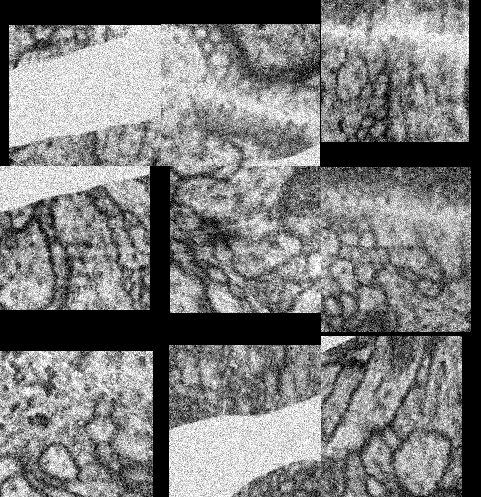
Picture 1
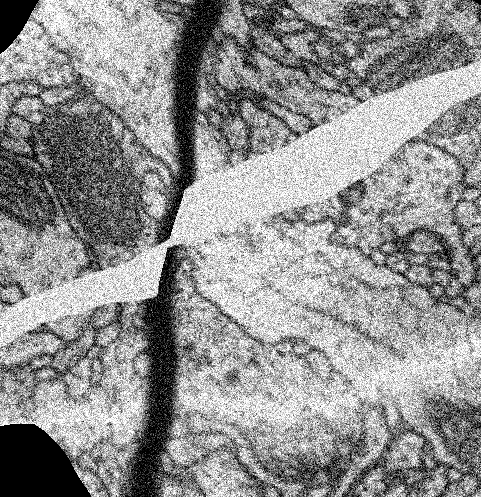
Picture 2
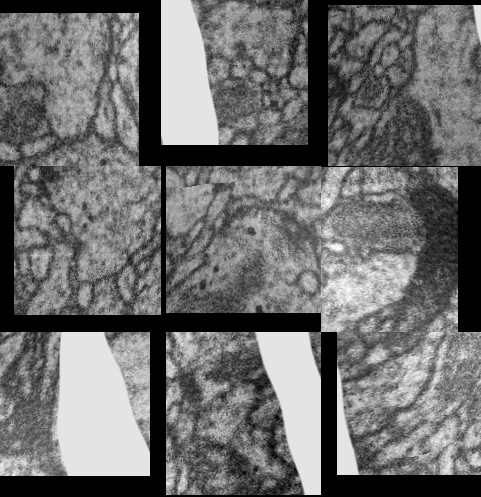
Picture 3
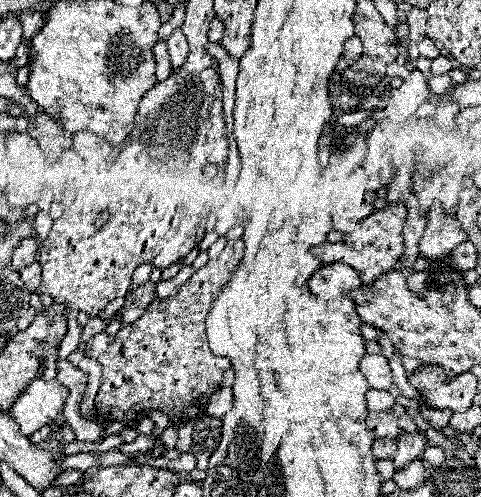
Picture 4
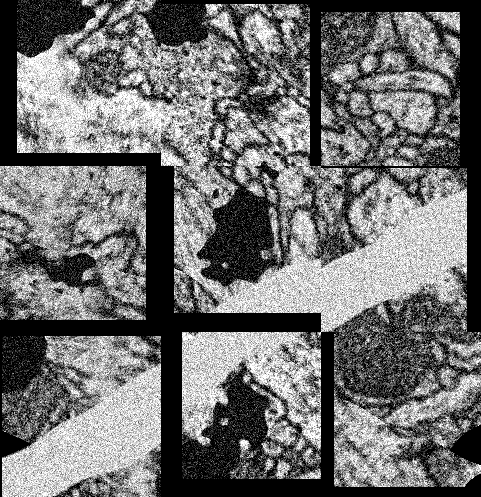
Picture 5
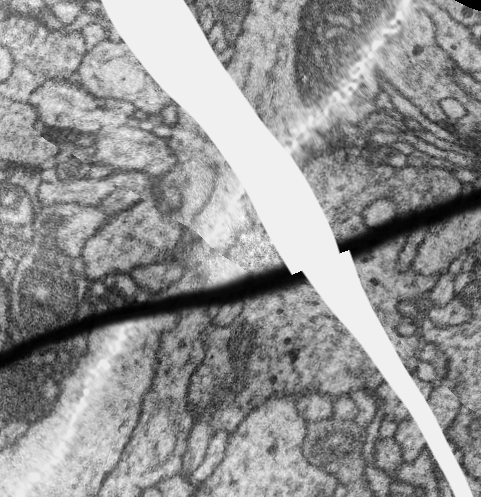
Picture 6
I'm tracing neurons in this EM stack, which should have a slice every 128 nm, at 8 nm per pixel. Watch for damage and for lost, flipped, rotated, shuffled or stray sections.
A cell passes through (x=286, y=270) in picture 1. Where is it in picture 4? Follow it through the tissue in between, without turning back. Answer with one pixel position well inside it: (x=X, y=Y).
(x=438, y=419)

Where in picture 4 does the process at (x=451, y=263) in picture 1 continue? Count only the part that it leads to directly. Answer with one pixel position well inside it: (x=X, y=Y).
(x=96, y=54)

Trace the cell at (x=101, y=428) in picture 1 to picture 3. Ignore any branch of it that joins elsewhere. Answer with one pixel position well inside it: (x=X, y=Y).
(x=390, y=56)

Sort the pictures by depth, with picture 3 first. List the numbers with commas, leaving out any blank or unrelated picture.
3, 6, 4, 2, 5, 1

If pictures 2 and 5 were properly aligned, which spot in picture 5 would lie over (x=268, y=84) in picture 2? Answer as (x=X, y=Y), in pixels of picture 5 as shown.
(x=146, y=355)

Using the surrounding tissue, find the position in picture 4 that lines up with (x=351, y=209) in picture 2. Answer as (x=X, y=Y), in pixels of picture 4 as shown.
(x=390, y=291)

